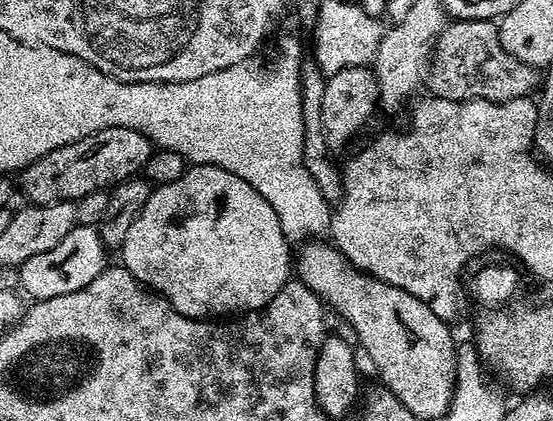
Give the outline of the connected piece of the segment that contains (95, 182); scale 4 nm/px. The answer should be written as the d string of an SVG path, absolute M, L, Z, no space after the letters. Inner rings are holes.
M124 126L105 128L68 146L60 146L21 169L20 192L30 199L27 201L31 205L55 204L61 200L76 202L81 196L109 190L120 182L135 179L155 151L150 139L136 130Z

